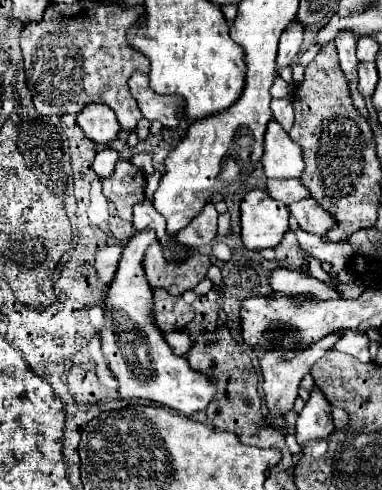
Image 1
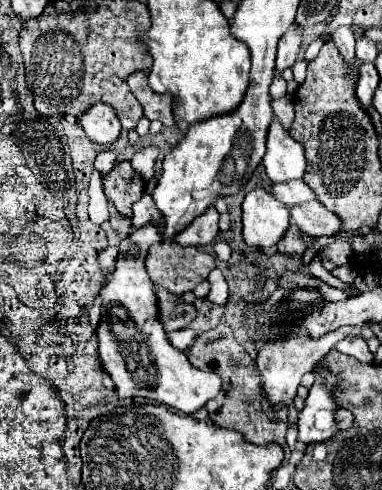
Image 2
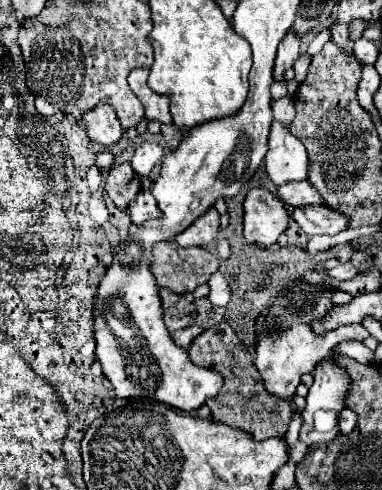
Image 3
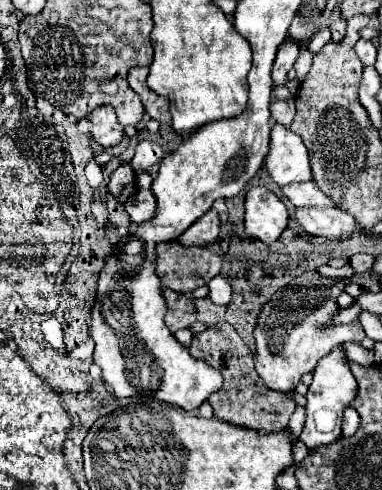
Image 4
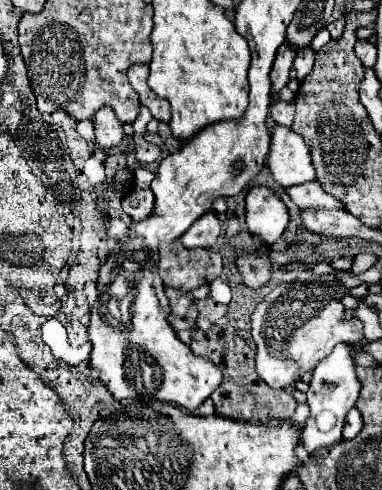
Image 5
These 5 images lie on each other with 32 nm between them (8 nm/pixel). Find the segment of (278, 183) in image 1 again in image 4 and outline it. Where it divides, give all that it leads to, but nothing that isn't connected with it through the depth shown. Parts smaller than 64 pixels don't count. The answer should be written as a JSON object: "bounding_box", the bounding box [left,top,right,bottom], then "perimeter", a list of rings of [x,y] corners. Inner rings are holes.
{"bounding_box":[282,182,336,208],"perimeter":[[[300,182],[300,184],[288,184],[282,186],[282,196],[288,198],[296,208],[306,208],[306,206],[318,206],[318,208],[328,208],[336,206],[328,196],[324,196],[316,184],[312,182]]]}

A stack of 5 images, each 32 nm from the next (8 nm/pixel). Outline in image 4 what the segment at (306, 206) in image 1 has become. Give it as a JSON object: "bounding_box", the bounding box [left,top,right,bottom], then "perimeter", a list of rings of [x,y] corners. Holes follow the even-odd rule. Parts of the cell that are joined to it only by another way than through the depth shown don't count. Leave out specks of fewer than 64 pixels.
{"bounding_box":[294,208,360,236],"perimeter":[[[298,208],[294,216],[310,236],[338,236],[360,230],[360,226],[354,224],[354,218],[338,208]]]}

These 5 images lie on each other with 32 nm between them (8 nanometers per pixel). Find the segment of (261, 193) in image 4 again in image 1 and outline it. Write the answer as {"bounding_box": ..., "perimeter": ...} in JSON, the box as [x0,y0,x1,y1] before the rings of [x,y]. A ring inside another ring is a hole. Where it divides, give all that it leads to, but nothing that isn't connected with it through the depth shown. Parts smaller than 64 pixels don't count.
{"bounding_box":[240,190,288,250],"perimeter":[[[252,190],[240,204],[240,236],[248,250],[264,250],[280,244],[288,232],[288,206],[272,200],[266,190]]]}

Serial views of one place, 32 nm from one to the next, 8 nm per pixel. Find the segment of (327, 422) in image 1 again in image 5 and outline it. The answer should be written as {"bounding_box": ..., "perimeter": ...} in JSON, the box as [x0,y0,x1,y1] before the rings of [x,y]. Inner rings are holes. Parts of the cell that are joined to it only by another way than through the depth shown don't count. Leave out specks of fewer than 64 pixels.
{"bounding_box":[300,344,360,454],"perimeter":[[[338,344],[330,356],[318,362],[310,388],[308,388],[308,406],[310,406],[310,416],[306,420],[306,426],[300,434],[300,440],[308,454],[314,454],[318,448],[332,446],[342,440],[342,424],[344,416],[350,408],[354,408],[356,398],[360,394],[360,382],[356,378],[354,370],[356,362],[350,356],[350,346],[348,344]]]}

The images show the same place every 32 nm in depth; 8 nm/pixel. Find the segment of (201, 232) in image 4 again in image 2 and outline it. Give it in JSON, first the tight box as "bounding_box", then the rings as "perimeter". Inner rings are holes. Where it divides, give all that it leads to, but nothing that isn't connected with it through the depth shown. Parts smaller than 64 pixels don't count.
{"bounding_box":[174,206,218,248],"perimeter":[[[208,206],[204,214],[200,214],[196,220],[192,220],[192,224],[188,224],[188,228],[184,228],[182,232],[178,232],[174,236],[174,240],[180,246],[196,246],[202,248],[206,244],[212,244],[218,236],[218,212],[214,206]]]}

